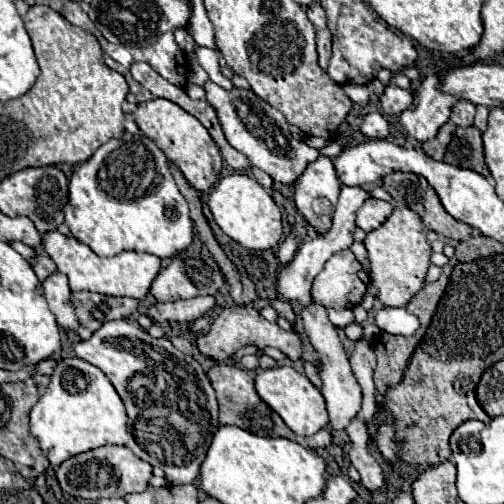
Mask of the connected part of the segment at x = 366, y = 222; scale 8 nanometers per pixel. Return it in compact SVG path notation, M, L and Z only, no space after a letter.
M370 197L370 199L366 199L364 205L360 207L360 211L358 211L358 215L356 215L356 225L358 225L360 229L364 229L366 233L370 233L370 231L378 229L378 227L388 219L388 215L392 213L392 209L394 209L392 203Z

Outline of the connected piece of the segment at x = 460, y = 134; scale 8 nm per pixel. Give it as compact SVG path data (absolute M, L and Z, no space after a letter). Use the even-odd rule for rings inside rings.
M474 125L456 129L452 143L448 145L448 151L444 155L444 161L450 165L456 165L456 167L466 167L466 169L478 171L484 177L490 177L490 171L484 163L482 131Z

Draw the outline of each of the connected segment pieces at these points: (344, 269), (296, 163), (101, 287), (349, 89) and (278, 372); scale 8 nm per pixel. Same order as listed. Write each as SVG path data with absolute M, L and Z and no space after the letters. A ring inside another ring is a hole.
M350 249L332 255L332 259L328 259L324 269L314 279L312 285L314 303L334 309L356 307L362 301L370 281L366 277L362 281L360 273L362 273L362 265L358 263L358 259Z
M208 81L204 85L206 91L206 101L214 107L222 131L228 139L228 143L238 149L240 153L244 153L250 161L250 165L266 171L274 181L284 183L284 185L292 185L300 173L306 169L308 163L316 161L320 155L338 155L344 147L348 147L348 139L346 137L336 137L334 141L330 141L326 147L322 149L314 149L308 147L306 143L300 143L298 139L294 139L288 131L288 121L286 117L270 107L266 101L262 101L260 97L254 95L254 91L250 89L222 89L220 85Z
M58 229L48 231L42 235L42 243L46 253L56 263L58 271L62 271L70 279L72 291L96 291L102 295L112 297L134 297L144 299L150 291L150 285L158 271L162 269L162 261L156 255L150 253L136 253L136 251L124 251L114 257L98 257L88 245L80 243L76 237L62 235Z
M346 84L343 86L346 95L354 102L361 106L369 103L369 94L366 85Z
M274 367L274 369L260 369L256 373L256 391L260 399L276 411L282 421L296 433L296 435L314 435L328 425L328 411L322 393L310 383L304 373L298 373L294 367Z

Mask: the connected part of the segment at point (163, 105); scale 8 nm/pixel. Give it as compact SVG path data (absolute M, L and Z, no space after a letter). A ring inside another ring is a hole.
M152 99L148 103L140 103L134 117L136 125L164 151L164 155L174 165L178 165L178 169L184 173L184 177L194 189L208 193L218 183L222 173L220 149L216 147L206 127L196 117L192 117L190 113L186 113L182 107L168 99Z

